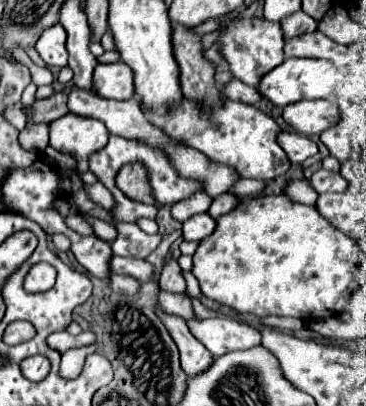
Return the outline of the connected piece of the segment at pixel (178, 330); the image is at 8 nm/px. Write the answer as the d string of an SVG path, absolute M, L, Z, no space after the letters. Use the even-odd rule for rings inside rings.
M155 303L155 313L157 317L163 321L163 325L167 327L167 331L171 333L177 349L179 349L179 355L181 355L181 369L193 377L201 371L205 371L211 363L213 363L213 357L211 353L207 353L207 349L191 335L187 323L183 321L183 317L175 317L175 315L169 315L169 313L163 313L159 309L159 303Z

